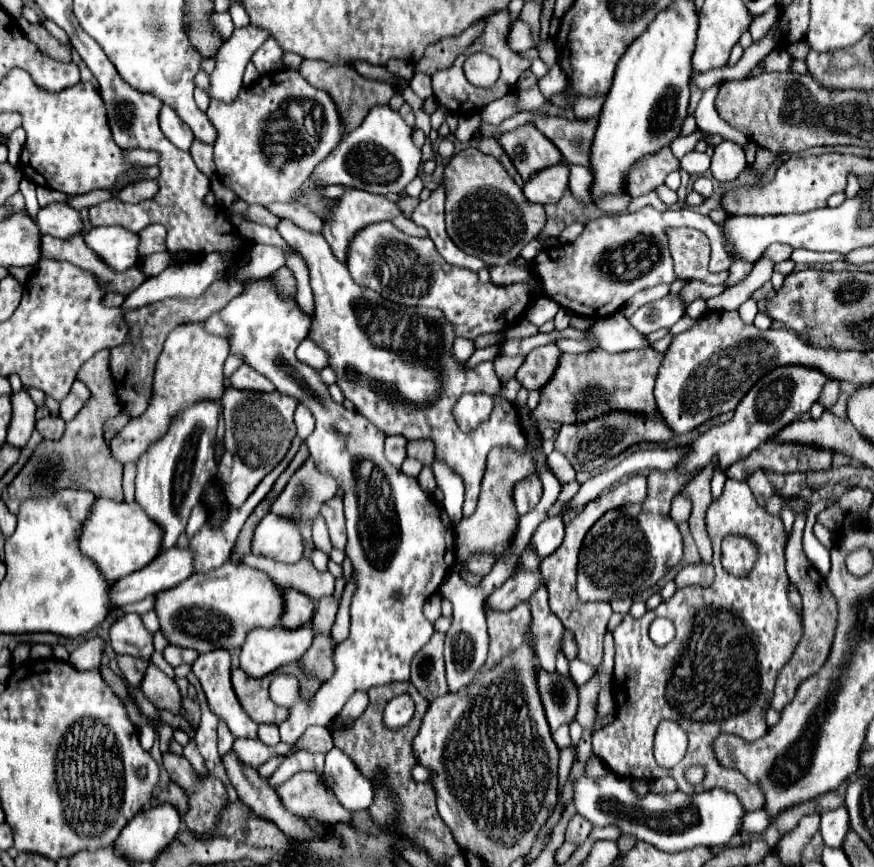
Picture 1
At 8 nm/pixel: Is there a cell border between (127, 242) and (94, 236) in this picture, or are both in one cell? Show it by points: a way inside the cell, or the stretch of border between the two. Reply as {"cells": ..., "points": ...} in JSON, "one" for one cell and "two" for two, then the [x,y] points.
{"cells":"one","points":[[118,247]]}

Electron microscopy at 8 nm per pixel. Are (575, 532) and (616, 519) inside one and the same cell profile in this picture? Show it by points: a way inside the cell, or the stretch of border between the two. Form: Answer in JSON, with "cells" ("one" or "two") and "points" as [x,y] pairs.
{"cells":"two","points":[[576,583],[578,555],[580,555],[580,549],[587,532],[608,511],[622,508],[627,504],[642,504],[647,499],[647,473]]}

